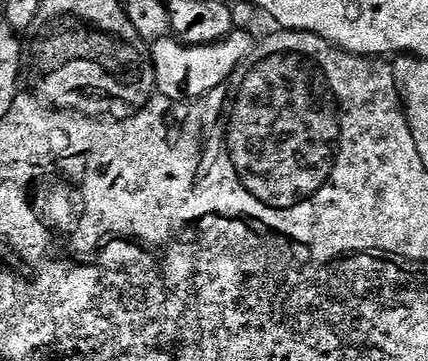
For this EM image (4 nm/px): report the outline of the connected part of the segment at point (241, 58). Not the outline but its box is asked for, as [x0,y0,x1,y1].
[152,28,255,104]

